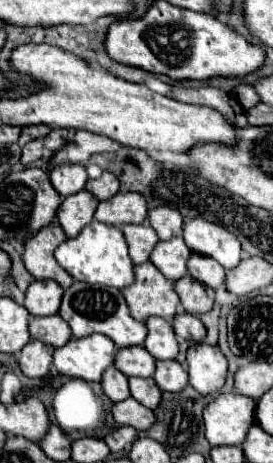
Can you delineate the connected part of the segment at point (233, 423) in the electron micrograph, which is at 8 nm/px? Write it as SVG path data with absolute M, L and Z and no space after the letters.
M222 393L204 409L206 439L216 445L240 445L254 425L256 403L250 397Z

